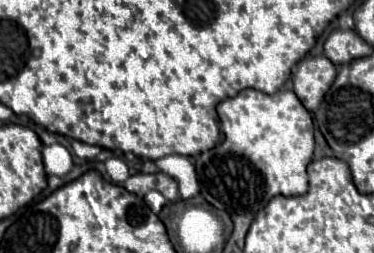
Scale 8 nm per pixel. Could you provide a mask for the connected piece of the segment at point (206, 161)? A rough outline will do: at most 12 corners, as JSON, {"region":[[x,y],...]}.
{"region":[[290,90],[216,106],[200,194],[256,216],[308,190],[310,112]]}

